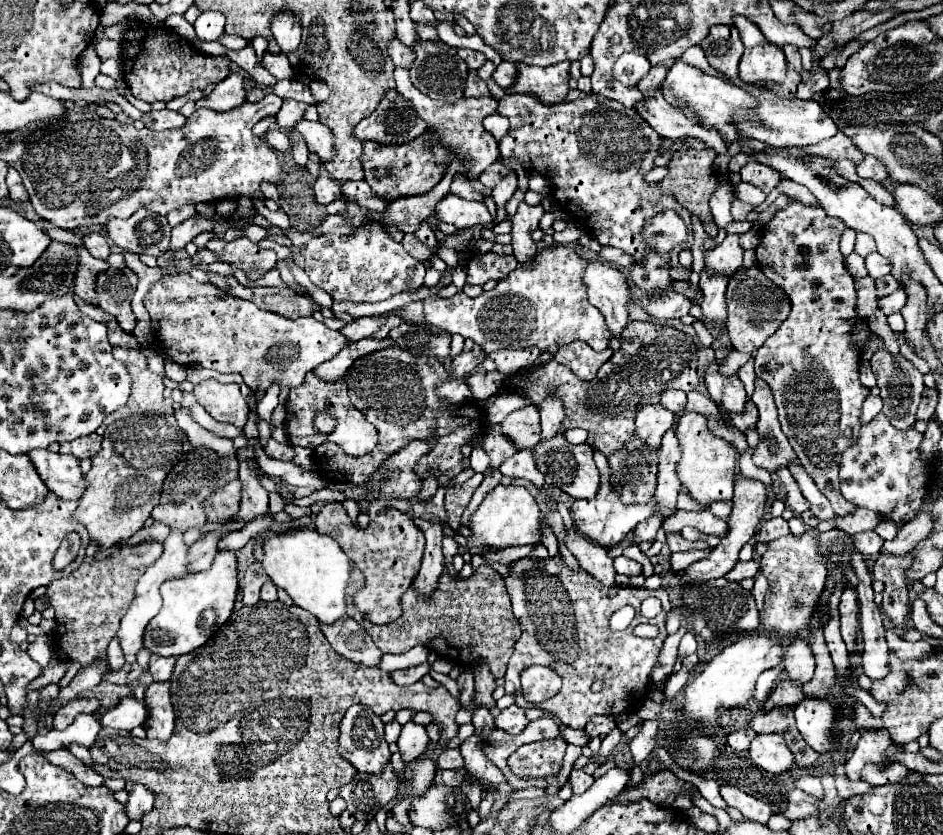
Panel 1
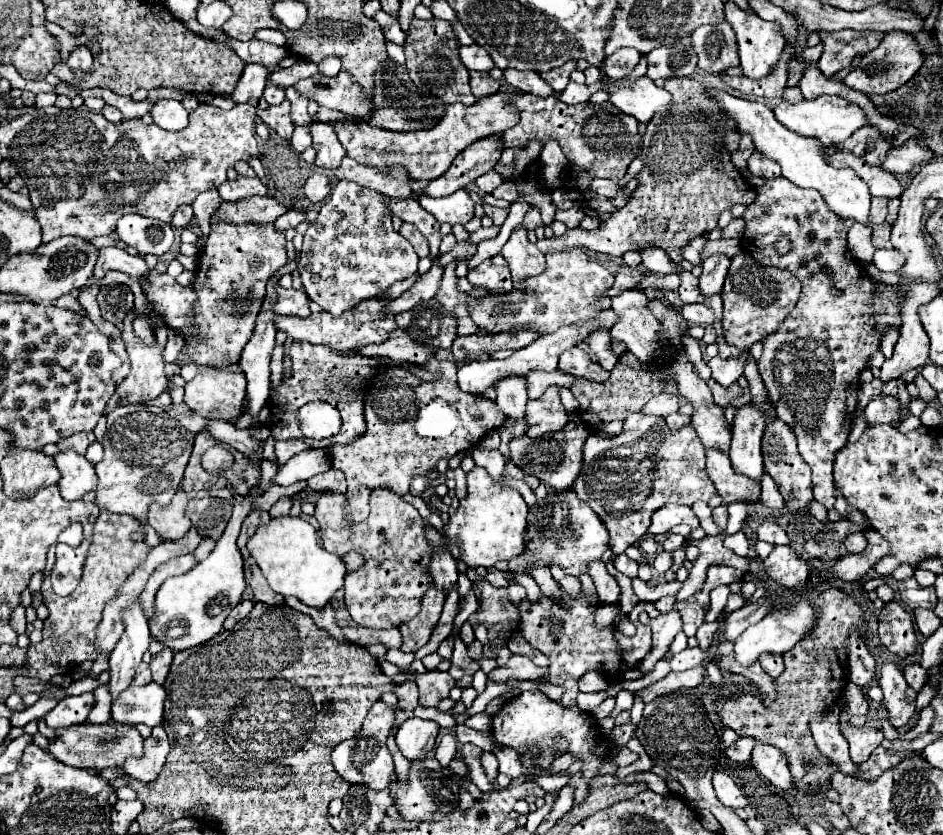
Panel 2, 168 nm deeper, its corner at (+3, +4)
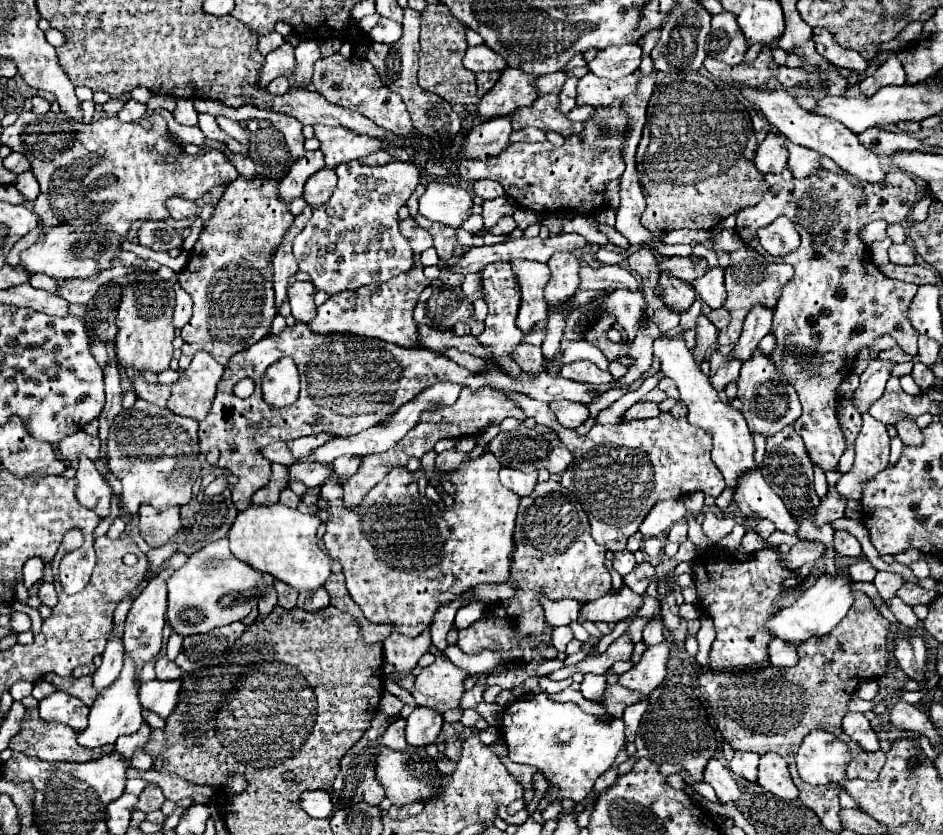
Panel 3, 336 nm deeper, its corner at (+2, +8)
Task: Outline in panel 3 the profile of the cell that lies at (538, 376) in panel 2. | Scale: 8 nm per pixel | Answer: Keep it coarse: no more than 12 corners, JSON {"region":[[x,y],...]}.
{"region":[[527,345],[513,351],[519,367],[531,377],[545,371],[541,347]]}

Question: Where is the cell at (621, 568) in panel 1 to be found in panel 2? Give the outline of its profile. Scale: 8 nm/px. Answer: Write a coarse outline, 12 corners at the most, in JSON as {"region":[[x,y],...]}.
{"region":[[626,555],[614,557],[614,567],[628,575],[636,577],[638,563]]}

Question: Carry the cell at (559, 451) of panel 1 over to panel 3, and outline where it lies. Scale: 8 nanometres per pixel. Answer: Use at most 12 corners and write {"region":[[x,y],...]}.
{"region":[[545,425],[491,441],[503,467],[565,473],[573,453]]}

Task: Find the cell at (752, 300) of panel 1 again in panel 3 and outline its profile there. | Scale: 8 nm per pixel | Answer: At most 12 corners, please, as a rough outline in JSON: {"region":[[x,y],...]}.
{"region":[[751,247],[725,269],[731,315],[719,345],[733,345],[751,307],[773,309],[793,267],[769,263]]}

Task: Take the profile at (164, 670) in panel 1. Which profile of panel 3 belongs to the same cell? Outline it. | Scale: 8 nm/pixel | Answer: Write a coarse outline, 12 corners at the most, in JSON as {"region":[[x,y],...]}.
{"region":[[167,655],[155,659],[157,679],[179,679],[181,669]]}

